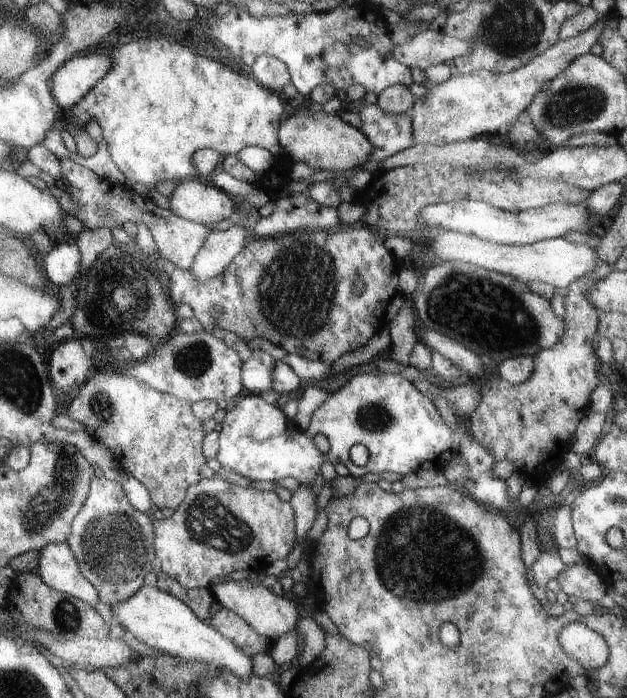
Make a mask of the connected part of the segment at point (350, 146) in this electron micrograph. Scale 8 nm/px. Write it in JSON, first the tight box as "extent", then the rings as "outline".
{"extent":[277,110,373,172],"outline":[[[293,110],[293,116],[285,118],[277,128],[277,144],[293,162],[309,164],[313,170],[331,170],[331,172],[345,172],[353,170],[369,160],[373,154],[371,142],[365,134],[345,122],[341,122],[339,114],[323,114],[323,112],[307,112],[307,110]]]}

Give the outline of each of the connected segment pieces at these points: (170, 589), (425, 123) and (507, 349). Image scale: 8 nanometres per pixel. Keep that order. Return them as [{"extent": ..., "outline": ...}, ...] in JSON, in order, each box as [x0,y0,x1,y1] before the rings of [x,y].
[{"extent":[155,572,215,622],"outline":[[[157,572],[157,582],[155,582],[155,588],[159,588],[161,592],[167,592],[175,598],[179,598],[183,604],[187,604],[191,608],[191,612],[203,620],[203,622],[209,622],[209,606],[211,602],[215,602],[213,594],[209,588],[193,588],[193,590],[187,590],[183,588],[175,578],[163,574],[163,572]]]},{"extent":[407,18,605,146],"outline":[[[599,18],[591,28],[575,38],[559,40],[555,46],[533,58],[527,66],[521,66],[507,74],[493,74],[489,70],[479,70],[473,74],[451,76],[443,84],[427,84],[427,96],[415,100],[407,110],[411,118],[411,130],[415,144],[443,146],[451,142],[465,142],[471,138],[481,138],[485,134],[501,134],[517,120],[525,118],[527,106],[533,102],[539,90],[561,74],[575,58],[587,54],[595,42],[601,42],[601,32],[605,28],[605,18]]]},{"extent":[411,262,563,360],"outline":[[[431,262],[431,268],[425,270],[419,290],[411,296],[415,316],[419,316],[421,328],[439,332],[455,342],[461,342],[467,350],[473,350],[481,358],[491,360],[509,360],[515,356],[535,356],[539,350],[553,346],[561,332],[563,320],[557,320],[549,300],[533,294],[529,286],[511,276],[503,276],[499,272],[491,272],[467,262]]]}]

